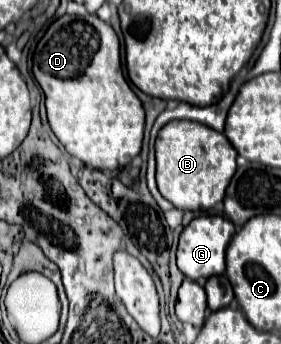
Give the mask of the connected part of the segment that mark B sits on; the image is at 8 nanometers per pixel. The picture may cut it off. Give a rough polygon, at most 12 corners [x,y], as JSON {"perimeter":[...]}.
{"perimeter":[[173,120],[155,142],[159,192],[181,210],[223,200],[225,134]]}

